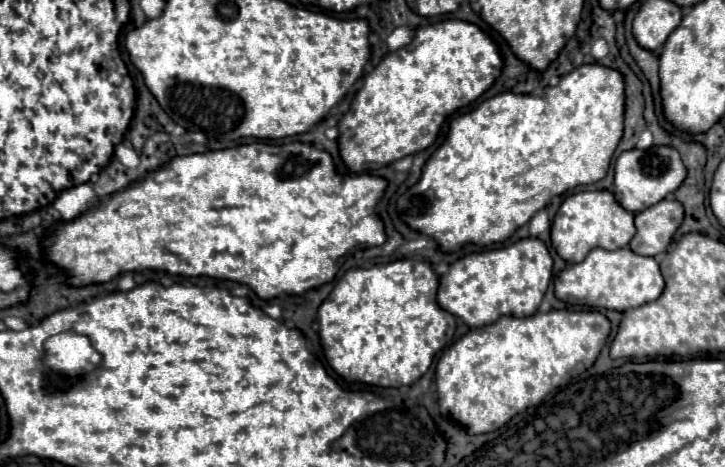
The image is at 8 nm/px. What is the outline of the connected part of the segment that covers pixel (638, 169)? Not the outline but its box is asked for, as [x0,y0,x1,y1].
[613,147,687,213]

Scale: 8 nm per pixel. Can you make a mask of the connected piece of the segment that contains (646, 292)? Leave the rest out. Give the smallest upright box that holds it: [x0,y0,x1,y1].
[553,247,665,311]

